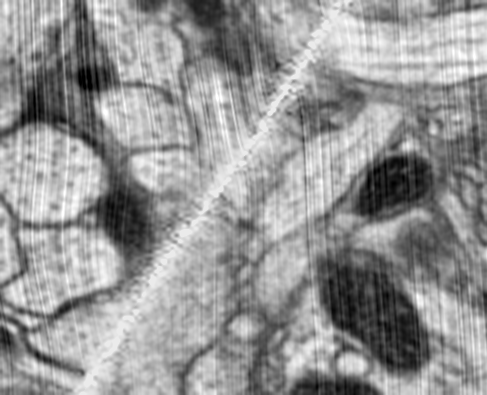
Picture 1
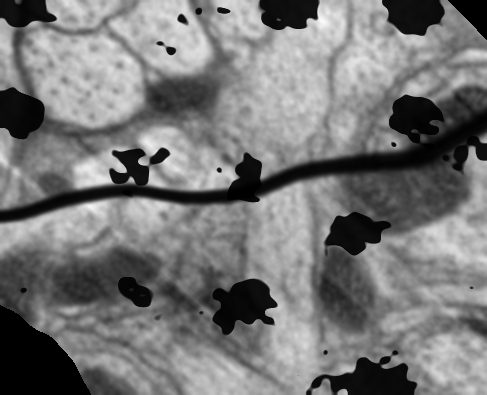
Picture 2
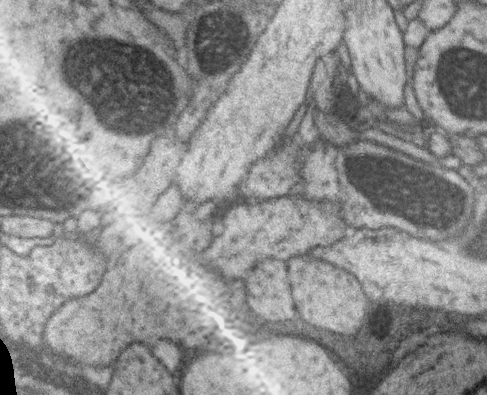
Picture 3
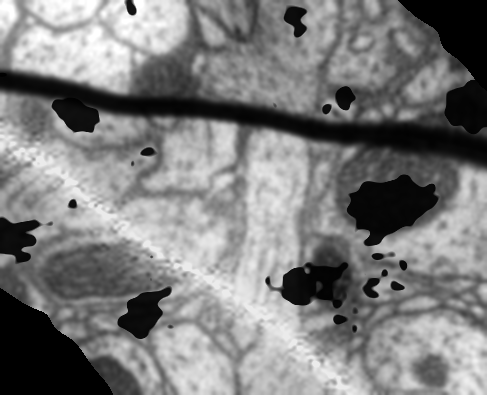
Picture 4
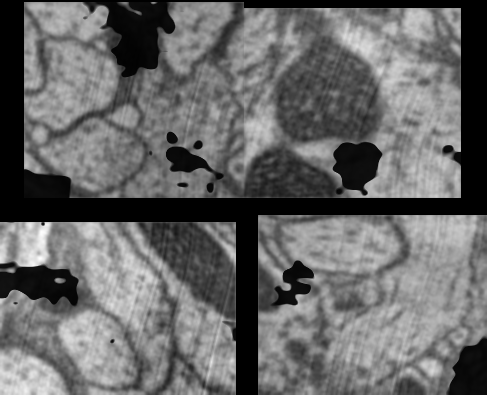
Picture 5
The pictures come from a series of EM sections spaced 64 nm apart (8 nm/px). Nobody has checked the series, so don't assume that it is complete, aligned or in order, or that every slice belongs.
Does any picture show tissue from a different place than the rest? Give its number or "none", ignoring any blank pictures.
none

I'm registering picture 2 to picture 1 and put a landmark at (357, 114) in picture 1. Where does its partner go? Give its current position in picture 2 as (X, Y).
(268, 335)

